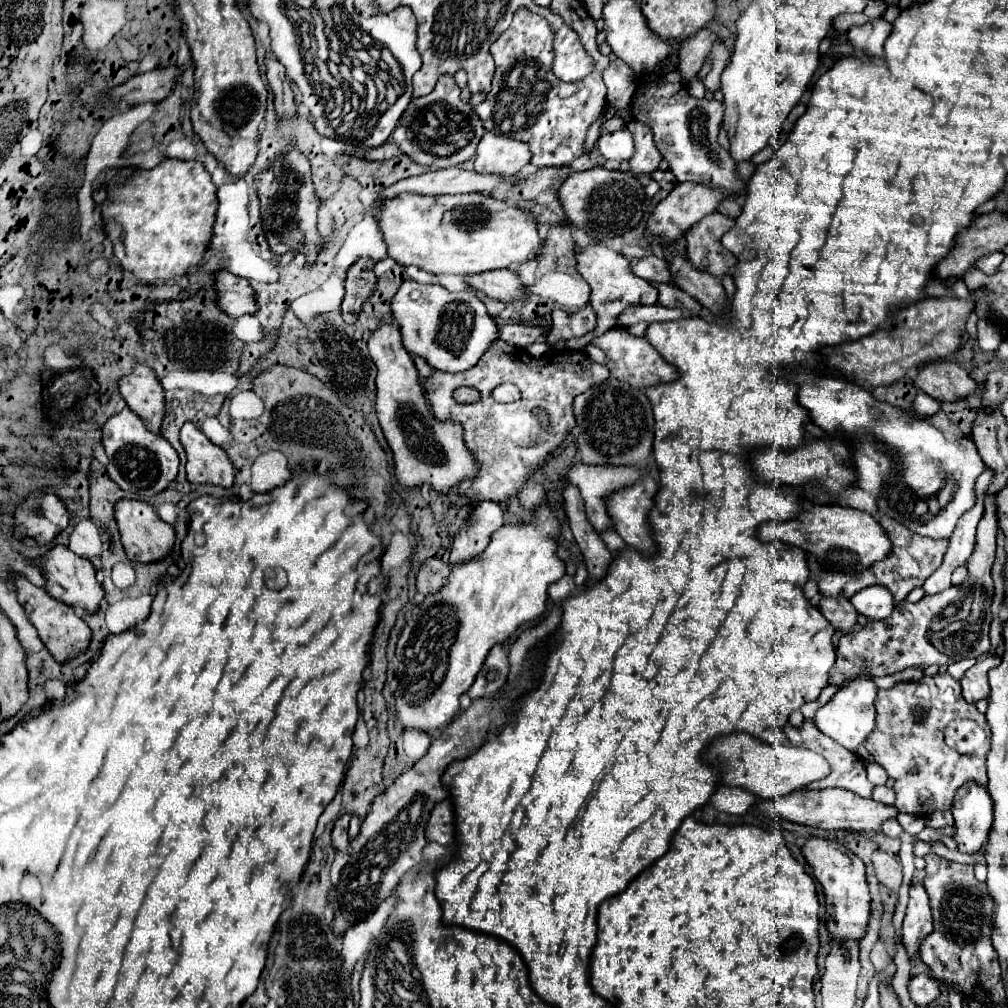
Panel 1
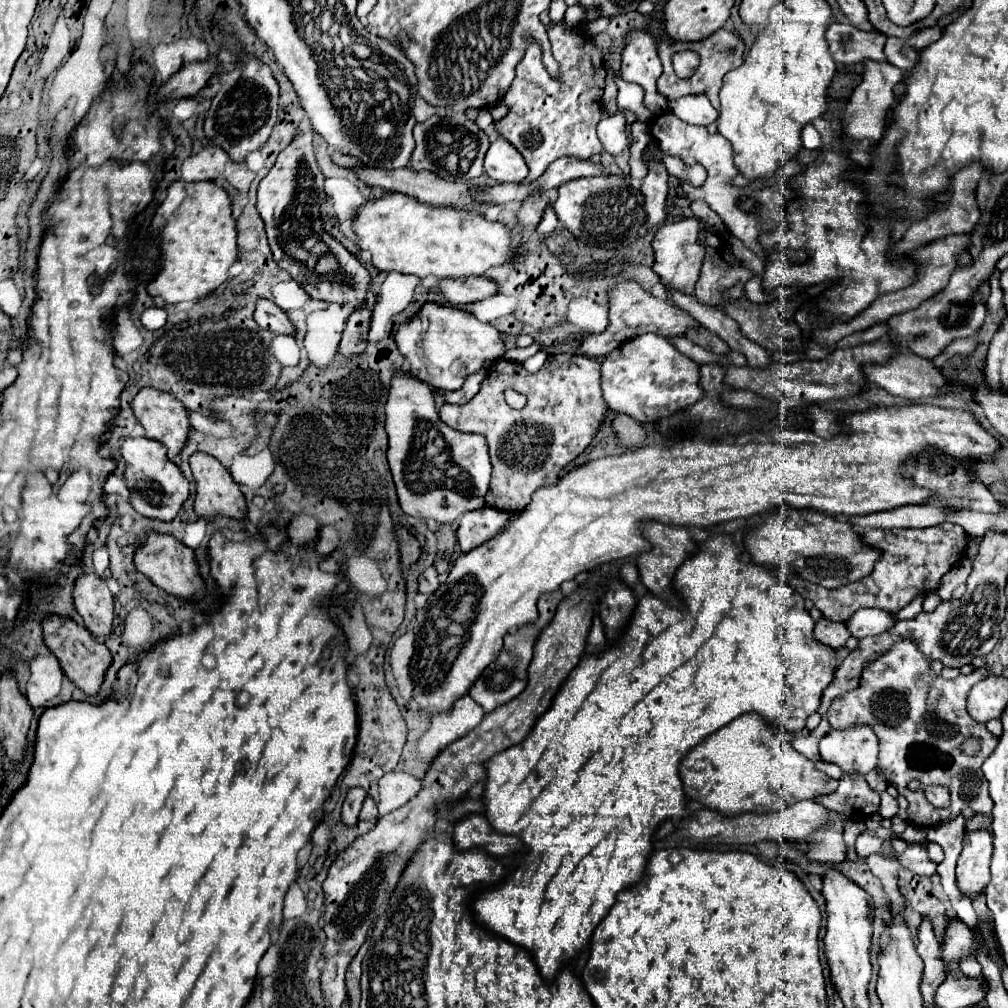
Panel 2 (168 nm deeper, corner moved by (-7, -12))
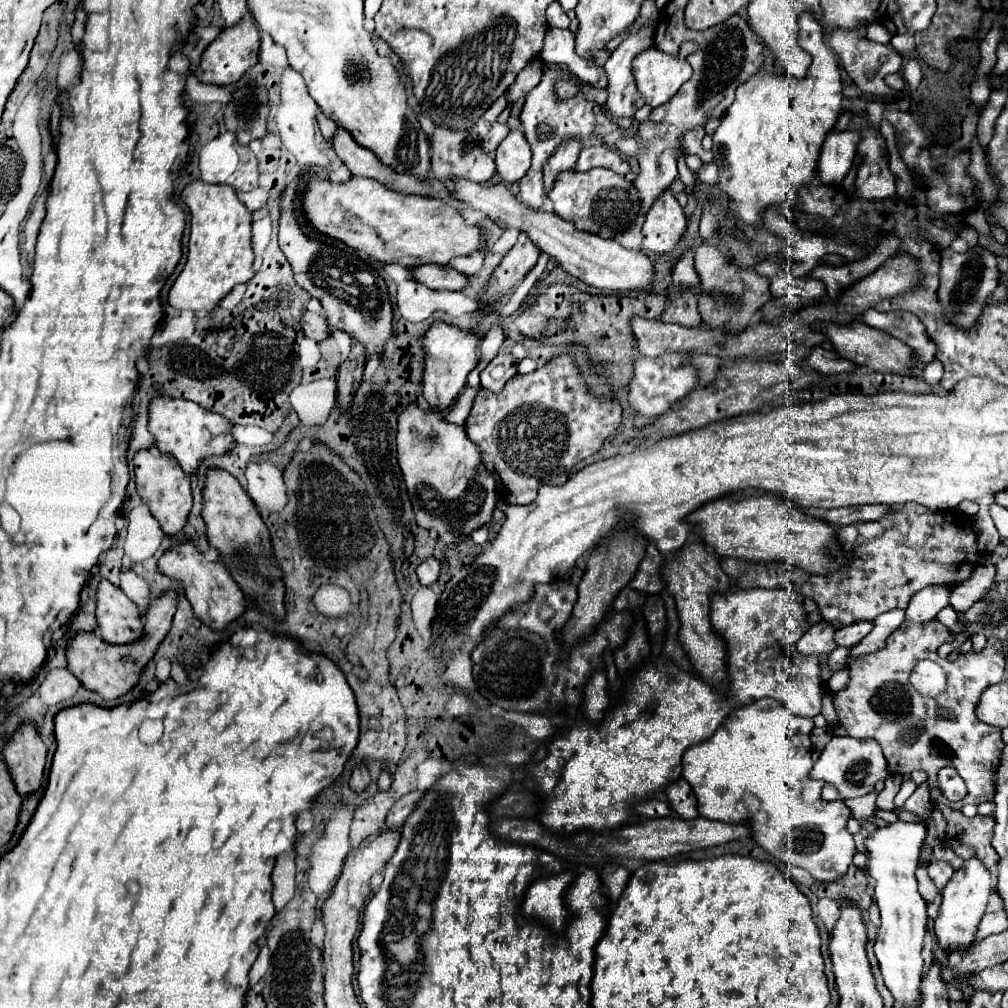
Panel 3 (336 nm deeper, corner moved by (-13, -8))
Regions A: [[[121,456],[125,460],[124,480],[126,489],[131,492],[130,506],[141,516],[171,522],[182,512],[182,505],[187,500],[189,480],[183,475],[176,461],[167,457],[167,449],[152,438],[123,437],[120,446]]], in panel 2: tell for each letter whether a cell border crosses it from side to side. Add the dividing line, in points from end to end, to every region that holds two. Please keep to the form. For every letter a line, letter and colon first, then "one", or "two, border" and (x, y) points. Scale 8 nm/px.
A: one

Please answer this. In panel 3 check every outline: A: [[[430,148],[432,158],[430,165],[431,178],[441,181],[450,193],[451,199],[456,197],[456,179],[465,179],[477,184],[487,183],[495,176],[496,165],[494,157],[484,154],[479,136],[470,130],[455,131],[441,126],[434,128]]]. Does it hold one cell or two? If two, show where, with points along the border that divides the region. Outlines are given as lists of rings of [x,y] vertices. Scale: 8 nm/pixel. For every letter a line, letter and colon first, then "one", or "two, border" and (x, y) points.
A: one

